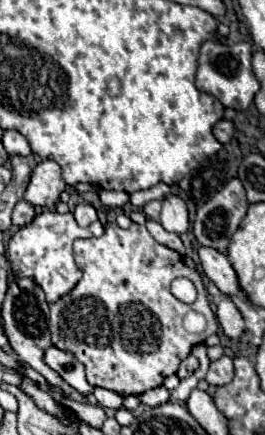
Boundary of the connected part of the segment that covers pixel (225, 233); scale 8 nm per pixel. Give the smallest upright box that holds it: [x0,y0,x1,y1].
[193,179,247,253]

